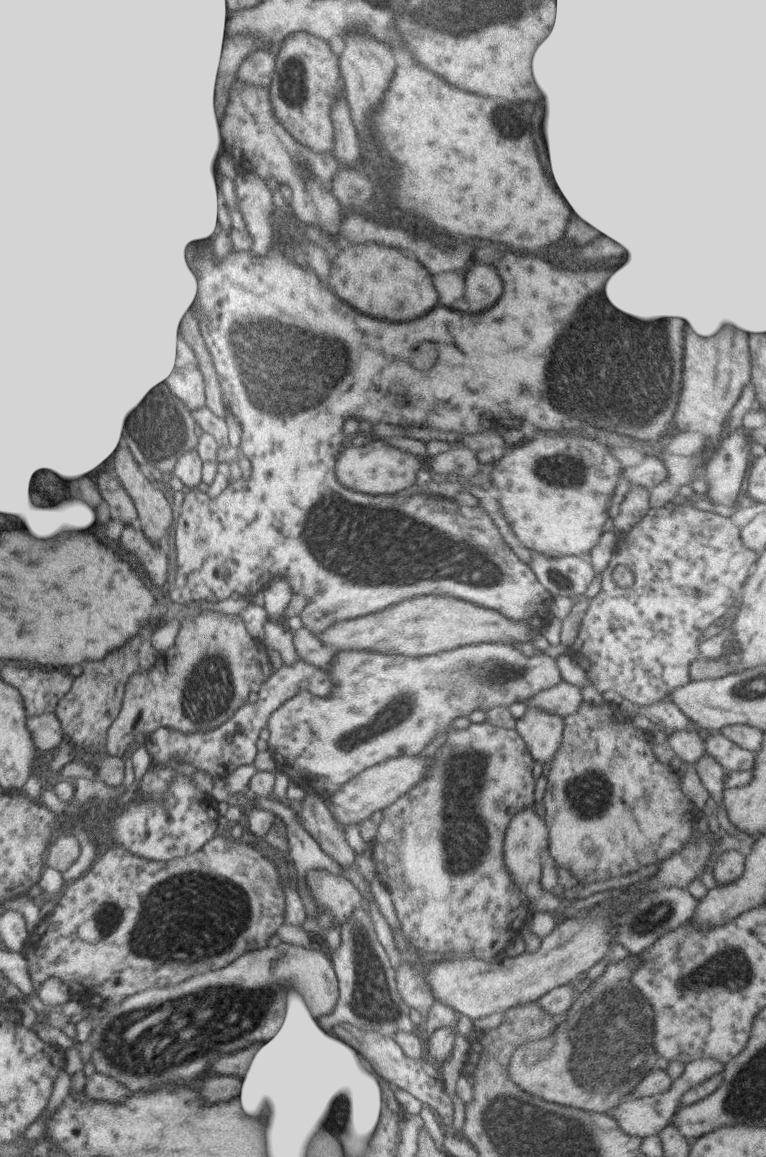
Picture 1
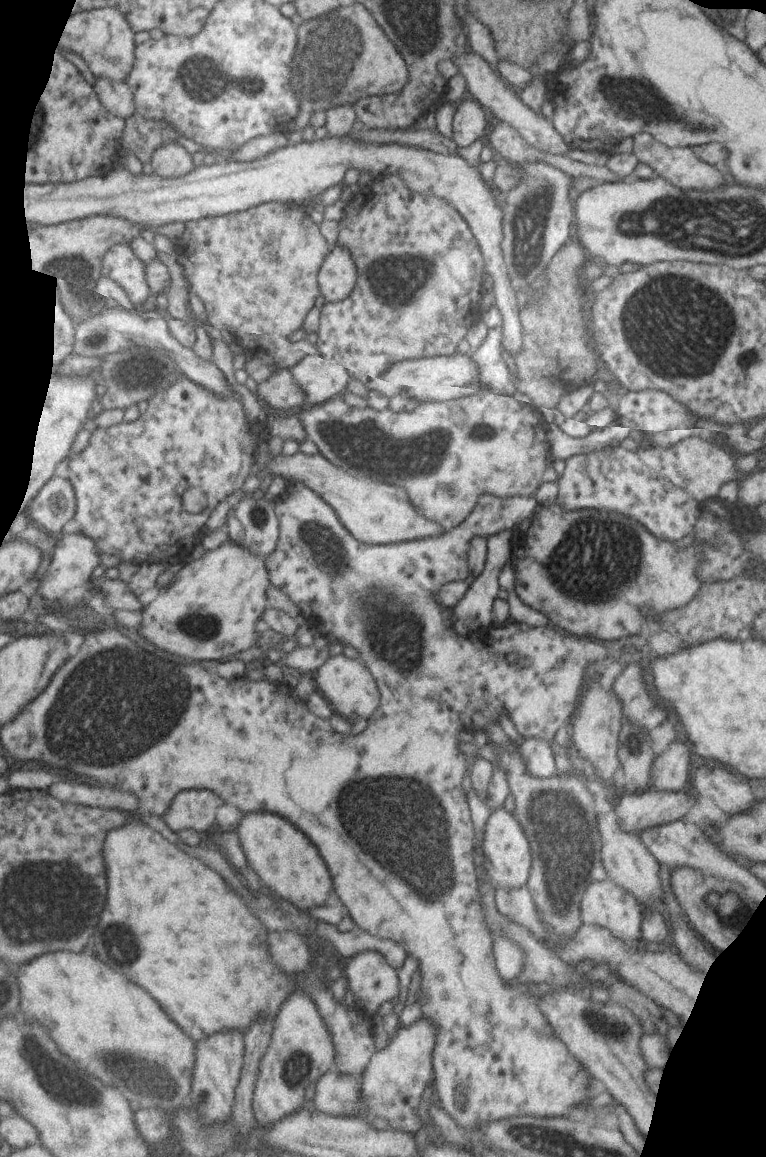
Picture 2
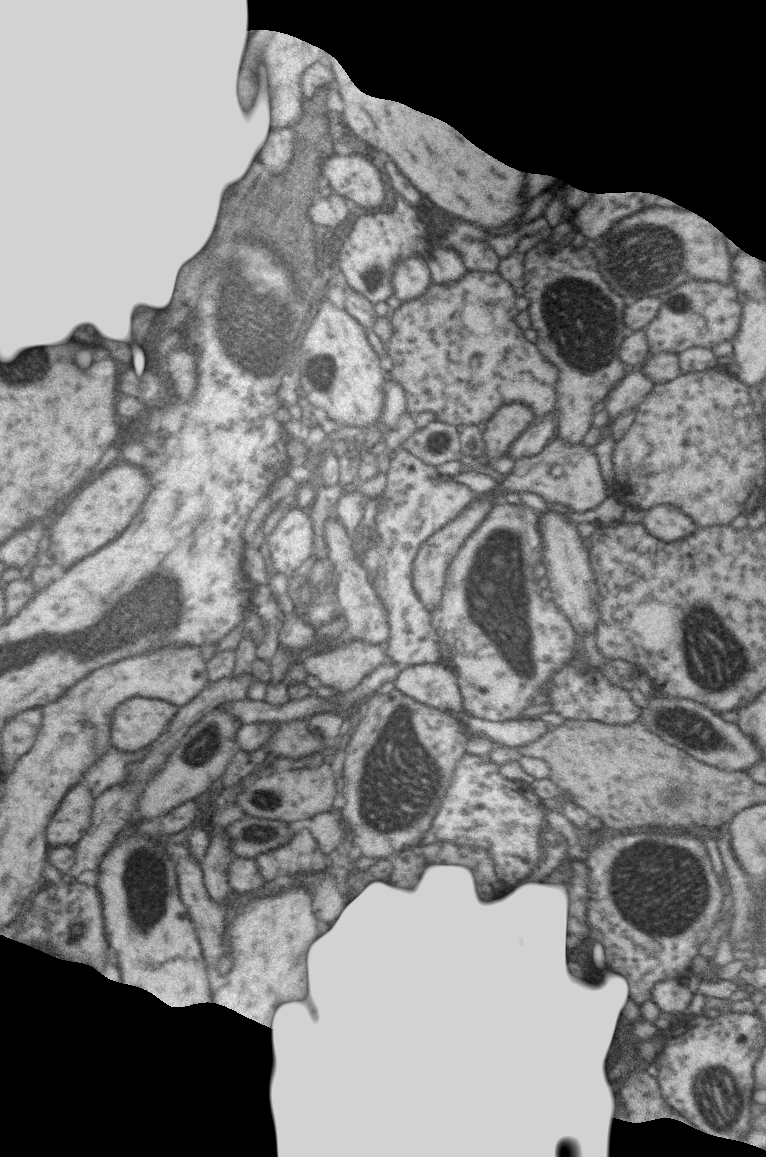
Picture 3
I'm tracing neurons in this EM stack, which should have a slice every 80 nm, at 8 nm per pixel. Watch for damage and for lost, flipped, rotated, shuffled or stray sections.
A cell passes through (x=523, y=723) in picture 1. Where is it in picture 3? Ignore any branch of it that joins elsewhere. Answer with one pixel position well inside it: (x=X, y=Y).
(x=568, y=474)

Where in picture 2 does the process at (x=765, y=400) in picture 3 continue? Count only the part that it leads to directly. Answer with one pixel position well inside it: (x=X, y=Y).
(x=170, y=160)

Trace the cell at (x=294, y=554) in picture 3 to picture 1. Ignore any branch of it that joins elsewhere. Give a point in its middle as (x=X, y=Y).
(x=370, y=469)

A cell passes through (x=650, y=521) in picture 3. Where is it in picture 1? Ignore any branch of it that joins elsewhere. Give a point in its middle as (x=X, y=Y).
(x=525, y=845)

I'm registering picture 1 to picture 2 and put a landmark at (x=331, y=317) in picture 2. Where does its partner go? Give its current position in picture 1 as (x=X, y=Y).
(x=526, y=789)

